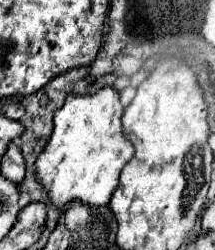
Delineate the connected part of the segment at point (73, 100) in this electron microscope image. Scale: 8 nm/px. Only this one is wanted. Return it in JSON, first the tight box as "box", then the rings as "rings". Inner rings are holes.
{"box":[35,87,133,209],"rings":[[[111,87],[99,89],[95,95],[69,95],[63,107],[55,113],[55,129],[51,139],[35,161],[37,183],[41,185],[47,203],[65,209],[73,201],[91,207],[107,205],[111,193],[119,185],[123,165],[133,157],[133,145],[121,131],[123,105],[119,93]]]}

